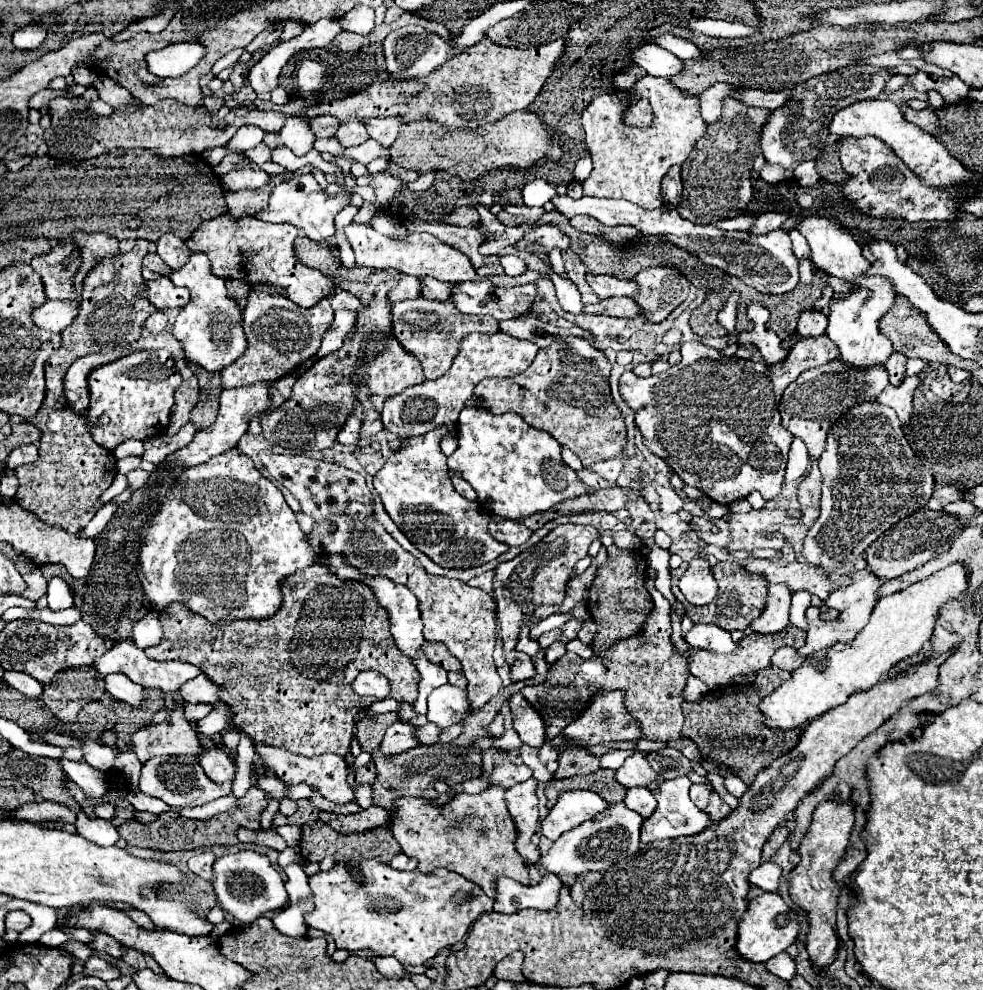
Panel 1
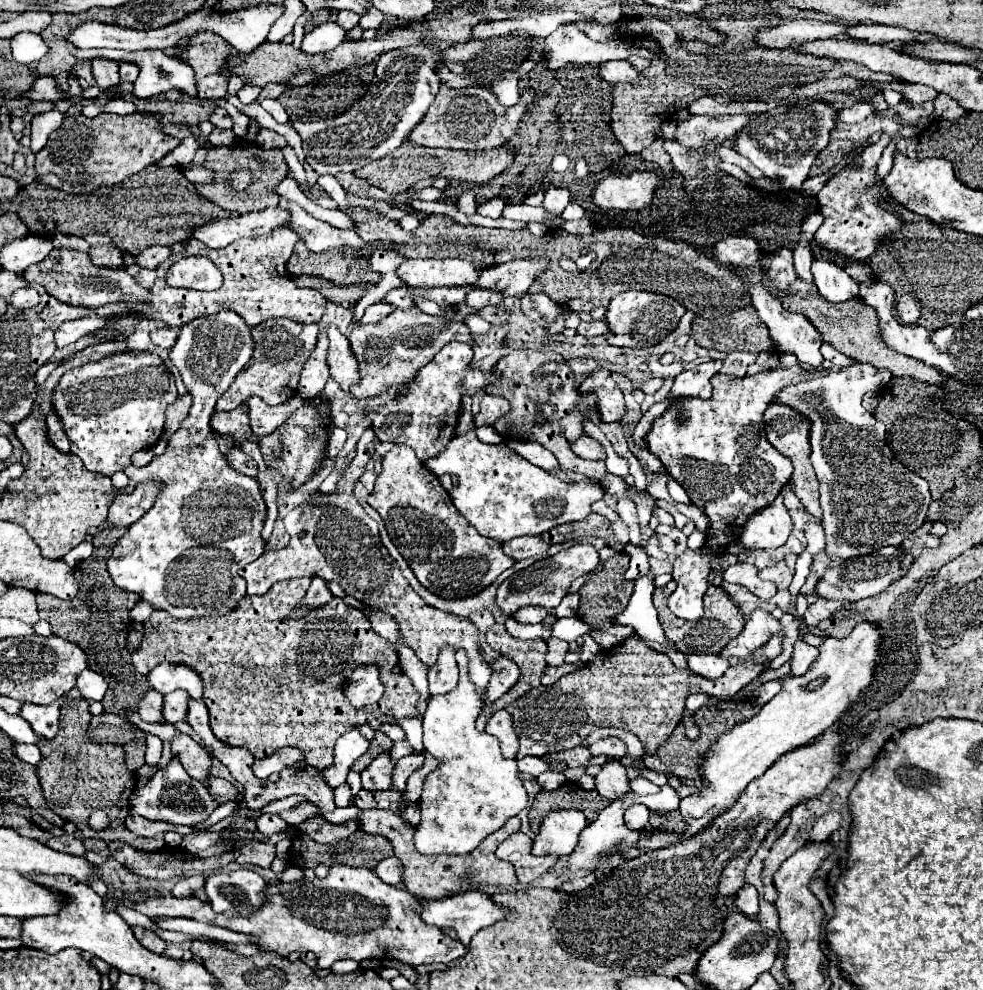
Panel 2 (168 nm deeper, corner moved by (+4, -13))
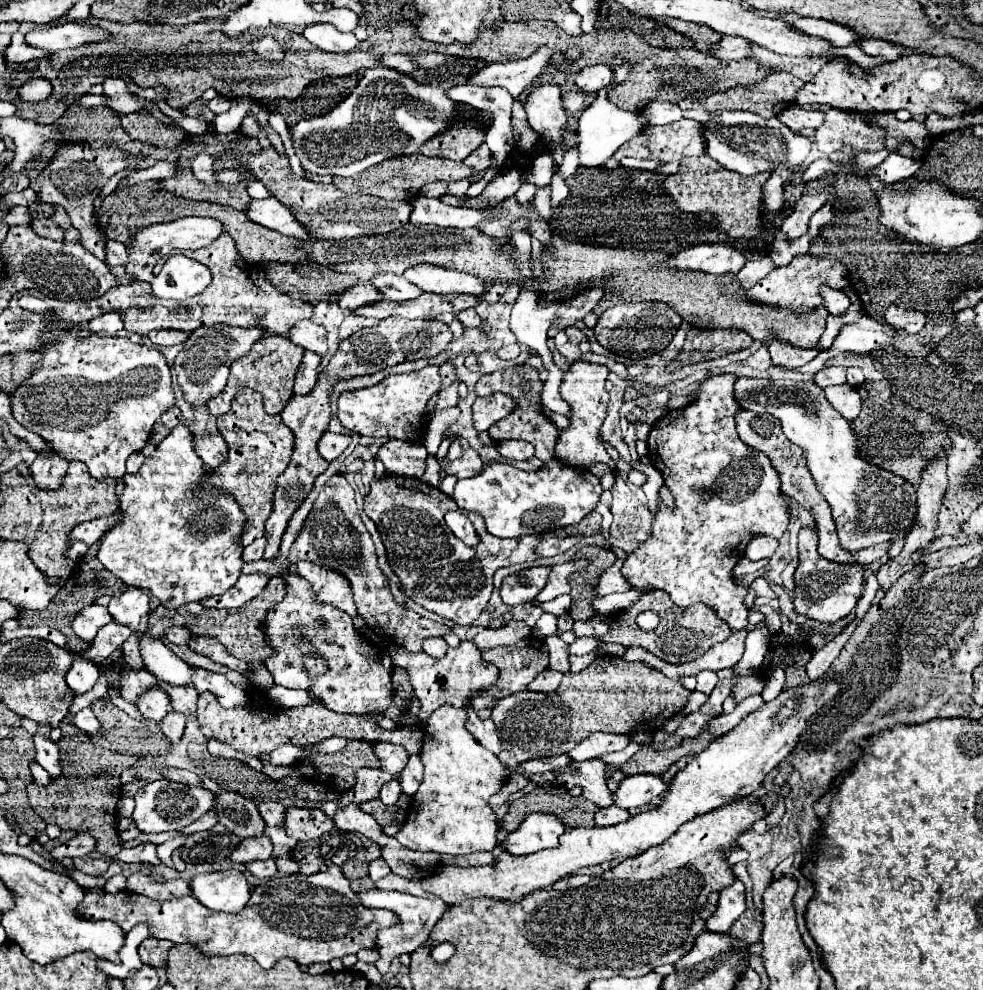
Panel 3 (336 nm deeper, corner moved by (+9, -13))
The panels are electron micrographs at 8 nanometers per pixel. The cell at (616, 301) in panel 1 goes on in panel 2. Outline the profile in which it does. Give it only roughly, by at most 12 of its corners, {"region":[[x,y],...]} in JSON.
{"region":[[581,322],[577,334],[593,338],[607,332],[605,322]]}

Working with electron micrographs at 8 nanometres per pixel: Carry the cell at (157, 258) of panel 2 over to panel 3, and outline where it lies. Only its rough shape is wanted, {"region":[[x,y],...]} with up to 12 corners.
{"region":[[106,240],[106,262],[110,266],[126,264],[126,246]]}

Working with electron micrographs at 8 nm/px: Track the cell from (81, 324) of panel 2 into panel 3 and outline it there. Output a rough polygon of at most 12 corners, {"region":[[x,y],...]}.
{"region":[[116,312],[82,324],[86,334],[114,336],[122,326]]}

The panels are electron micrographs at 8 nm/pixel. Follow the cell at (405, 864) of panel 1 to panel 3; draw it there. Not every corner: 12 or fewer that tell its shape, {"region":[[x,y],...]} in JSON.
{"region":[[382,858],[370,862],[370,878],[374,882],[390,874]]}

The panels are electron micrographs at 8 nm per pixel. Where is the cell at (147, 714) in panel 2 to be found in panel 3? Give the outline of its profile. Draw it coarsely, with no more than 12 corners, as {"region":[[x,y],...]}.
{"region":[[124,666],[120,694],[136,704],[158,680],[148,670]]}

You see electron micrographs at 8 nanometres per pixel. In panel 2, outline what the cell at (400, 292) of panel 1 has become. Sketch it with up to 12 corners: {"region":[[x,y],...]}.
{"region":[[385,302],[369,306],[359,324],[379,322],[395,310]]}

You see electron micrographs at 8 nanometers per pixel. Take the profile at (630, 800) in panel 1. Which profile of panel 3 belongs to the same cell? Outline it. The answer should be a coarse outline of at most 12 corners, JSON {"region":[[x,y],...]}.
{"region":[[618,806],[600,808],[596,826],[626,822],[630,814]]}

